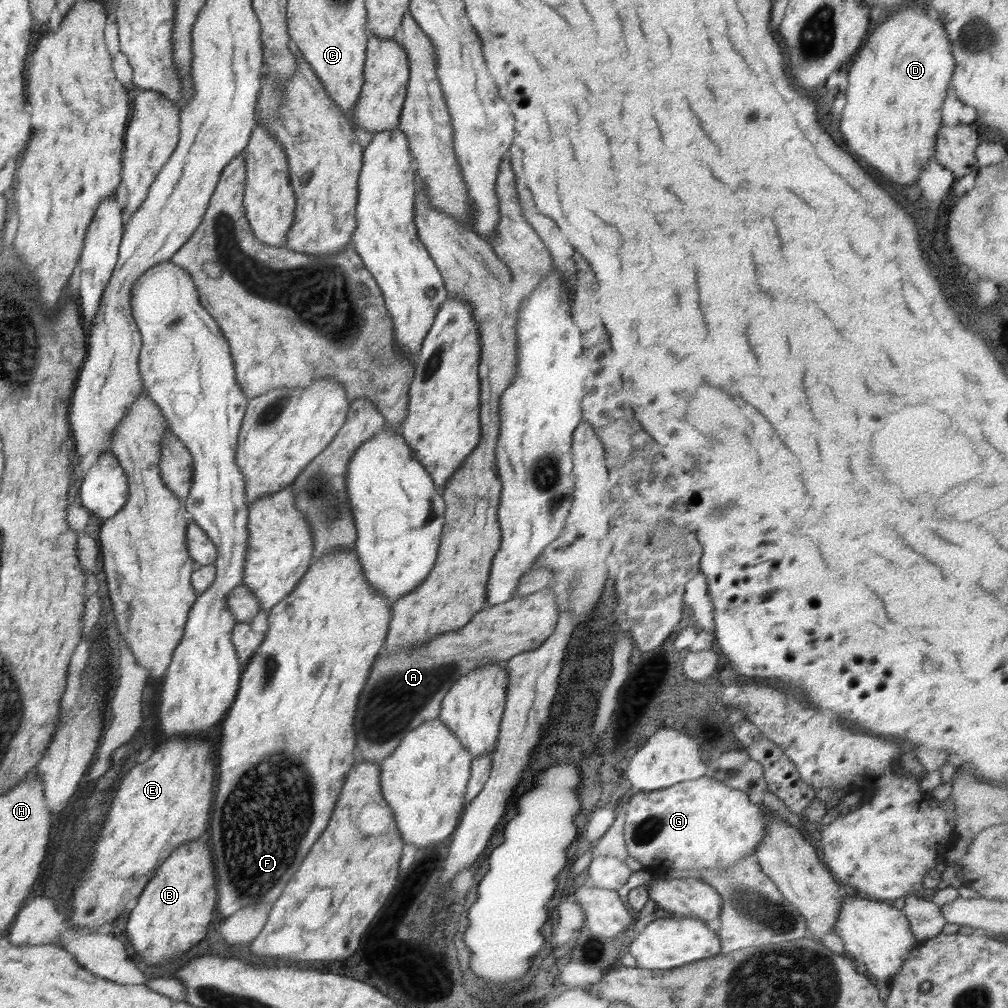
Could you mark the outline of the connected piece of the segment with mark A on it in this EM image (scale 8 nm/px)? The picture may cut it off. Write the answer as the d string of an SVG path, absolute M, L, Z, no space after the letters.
M544 588L529 596L486 606L460 630L440 634L416 650L400 650L398 654L382 651L374 660L356 706L353 727L362 761L378 762L390 757L410 730L439 718L442 699L454 682L468 672L542 646L554 632L558 617L558 603Z

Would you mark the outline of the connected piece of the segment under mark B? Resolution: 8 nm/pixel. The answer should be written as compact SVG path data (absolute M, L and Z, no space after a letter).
M206 836L178 846L154 872L144 892L139 894L136 907L130 912L126 926L128 940L136 956L148 966L164 968L182 958L206 936L214 910L217 912L214 868L204 838Z

